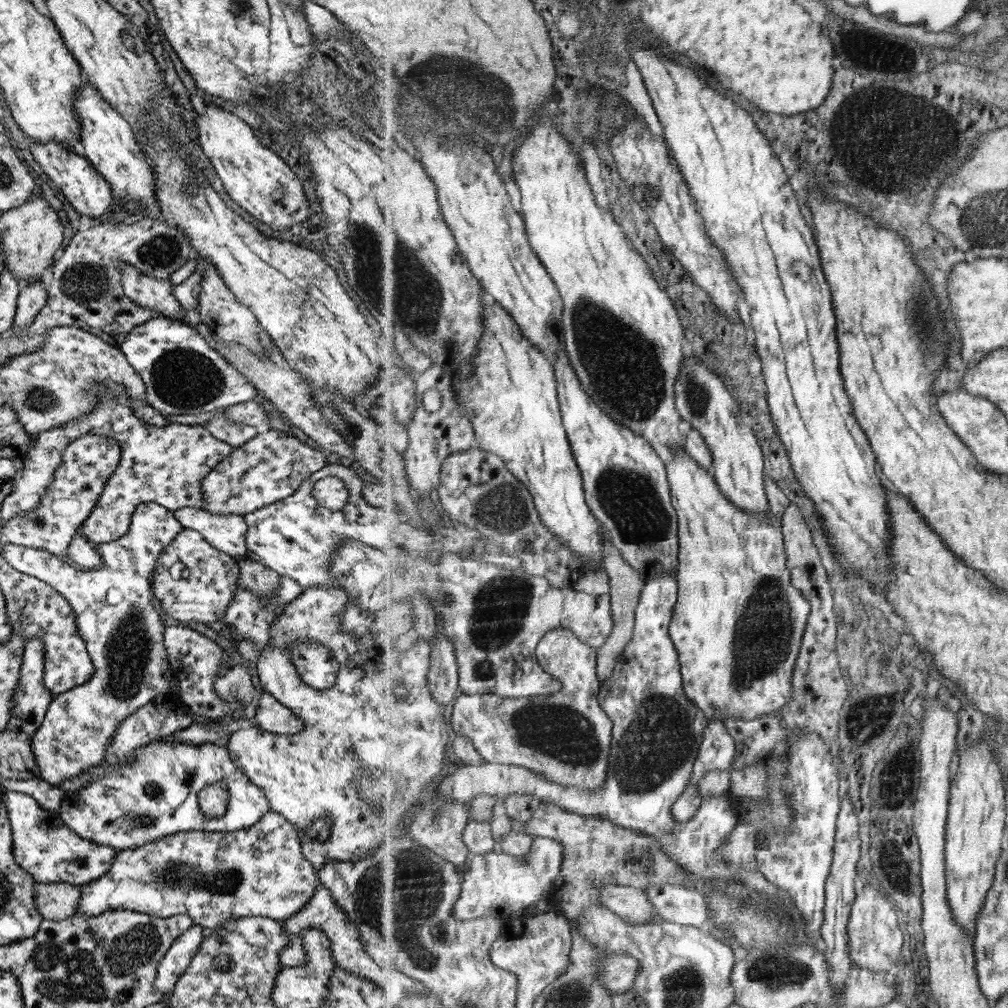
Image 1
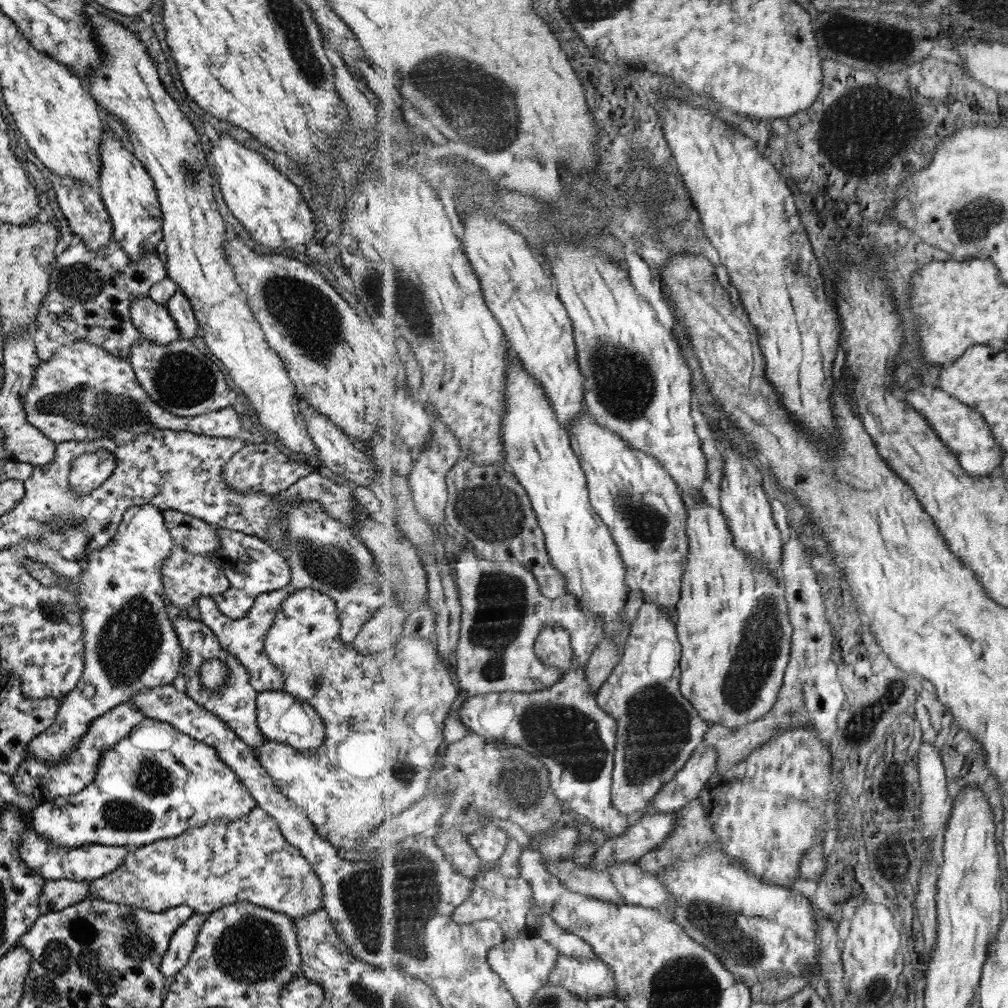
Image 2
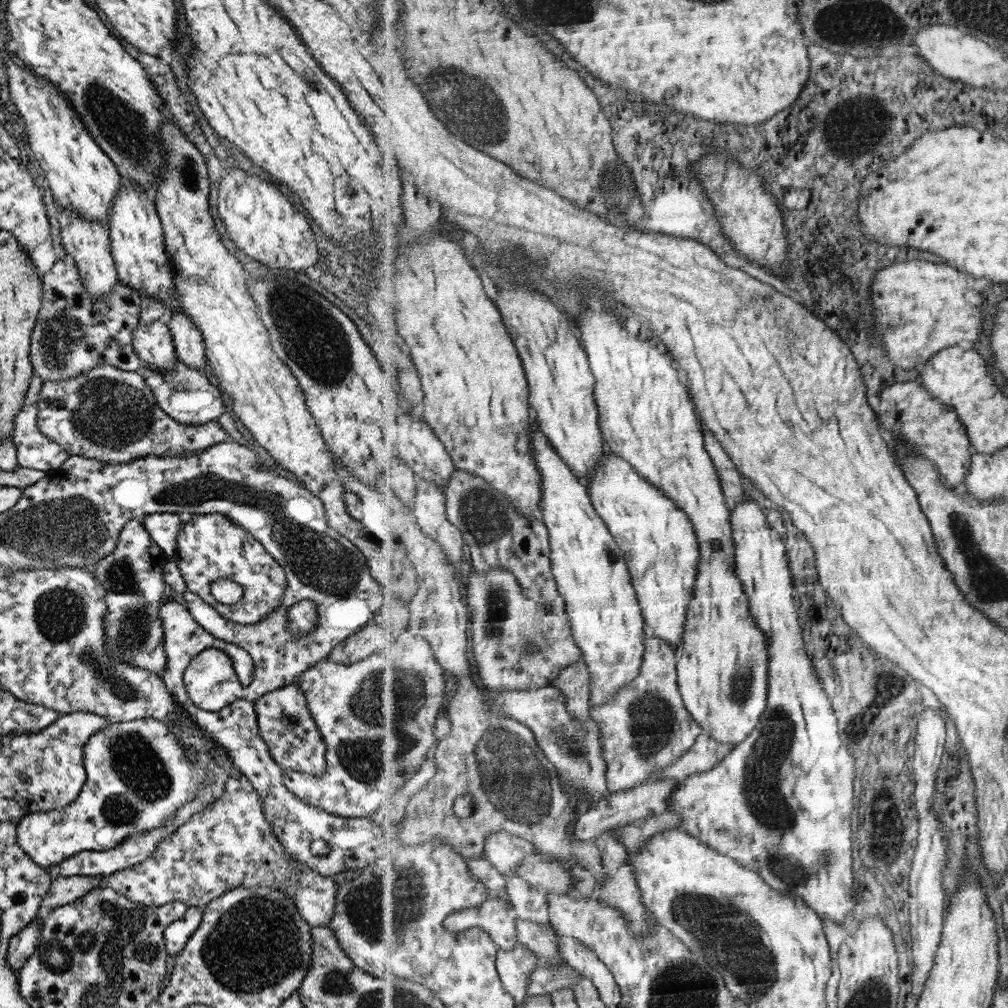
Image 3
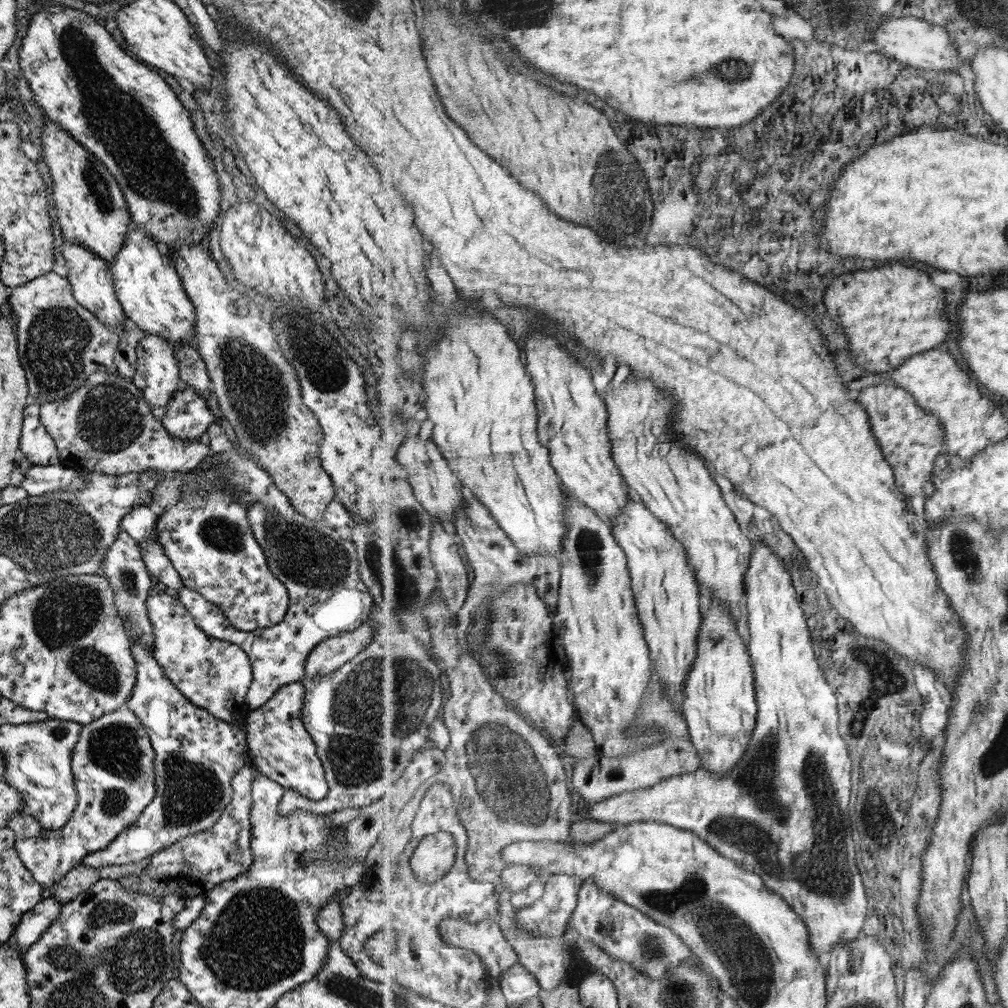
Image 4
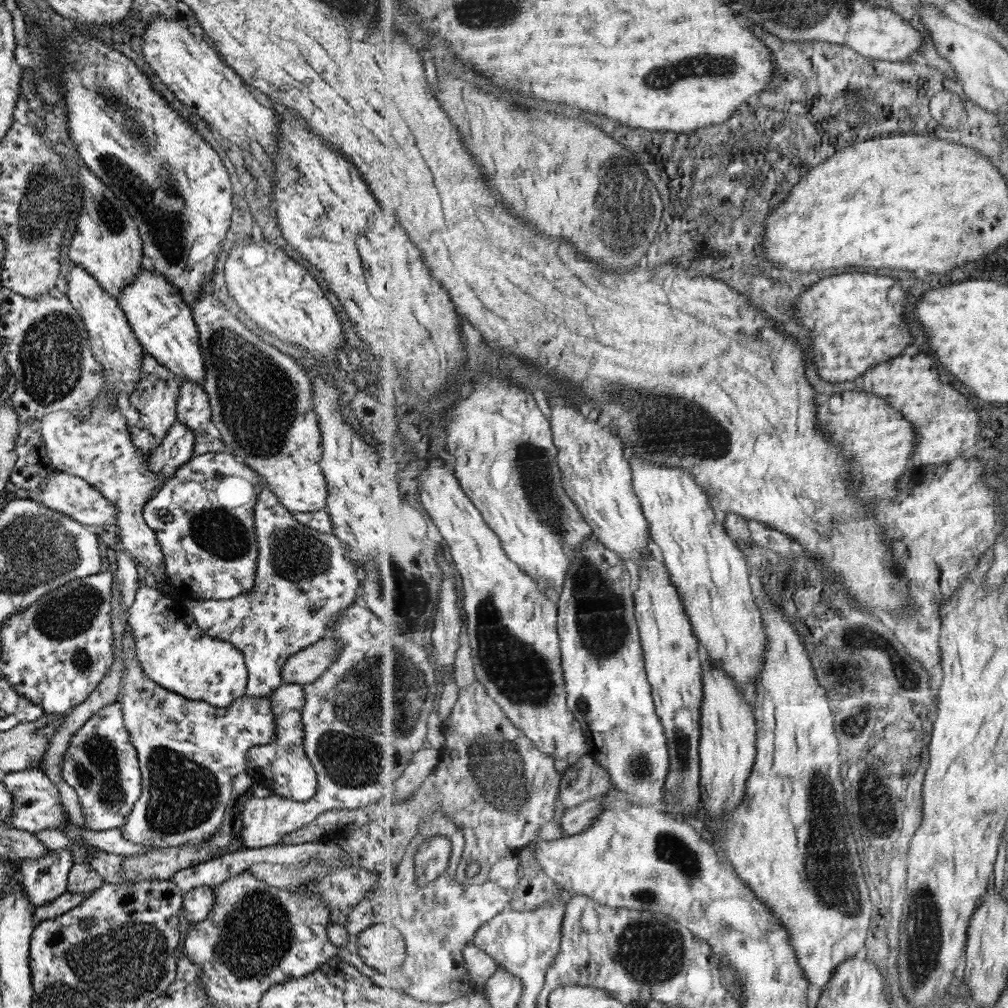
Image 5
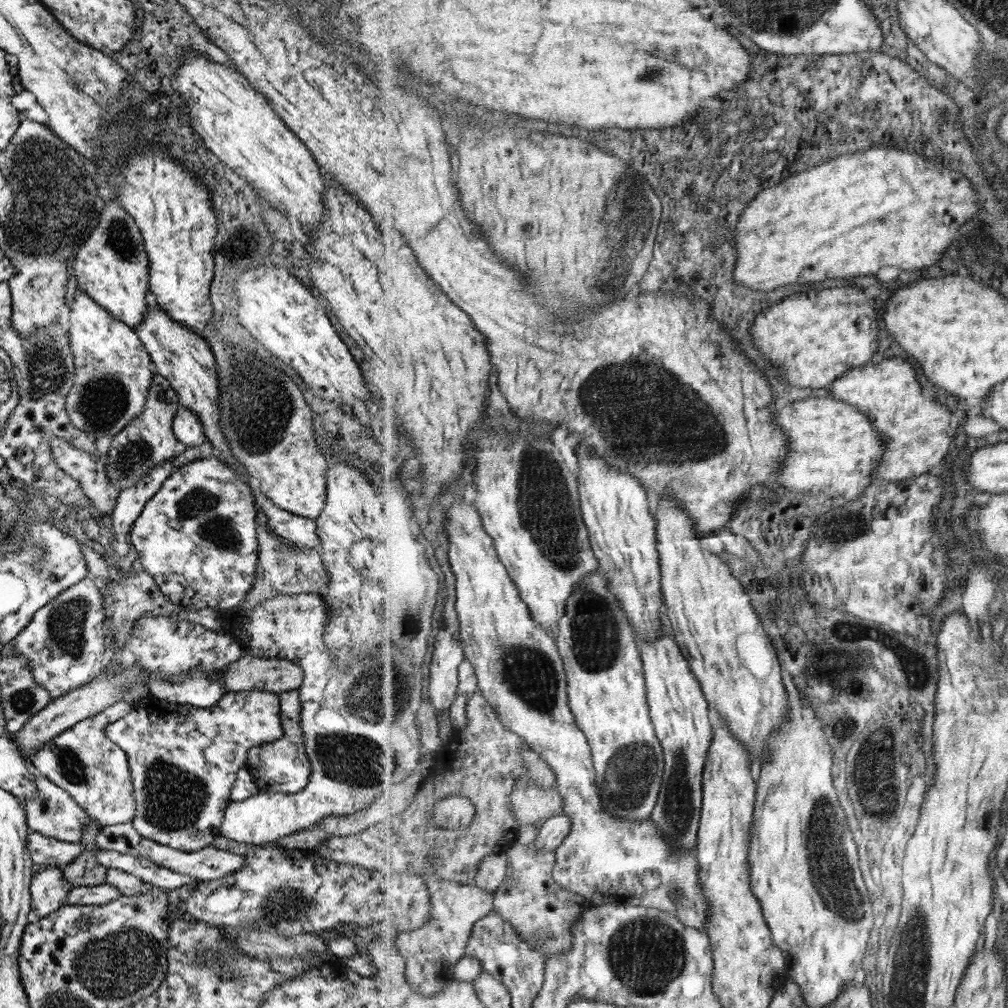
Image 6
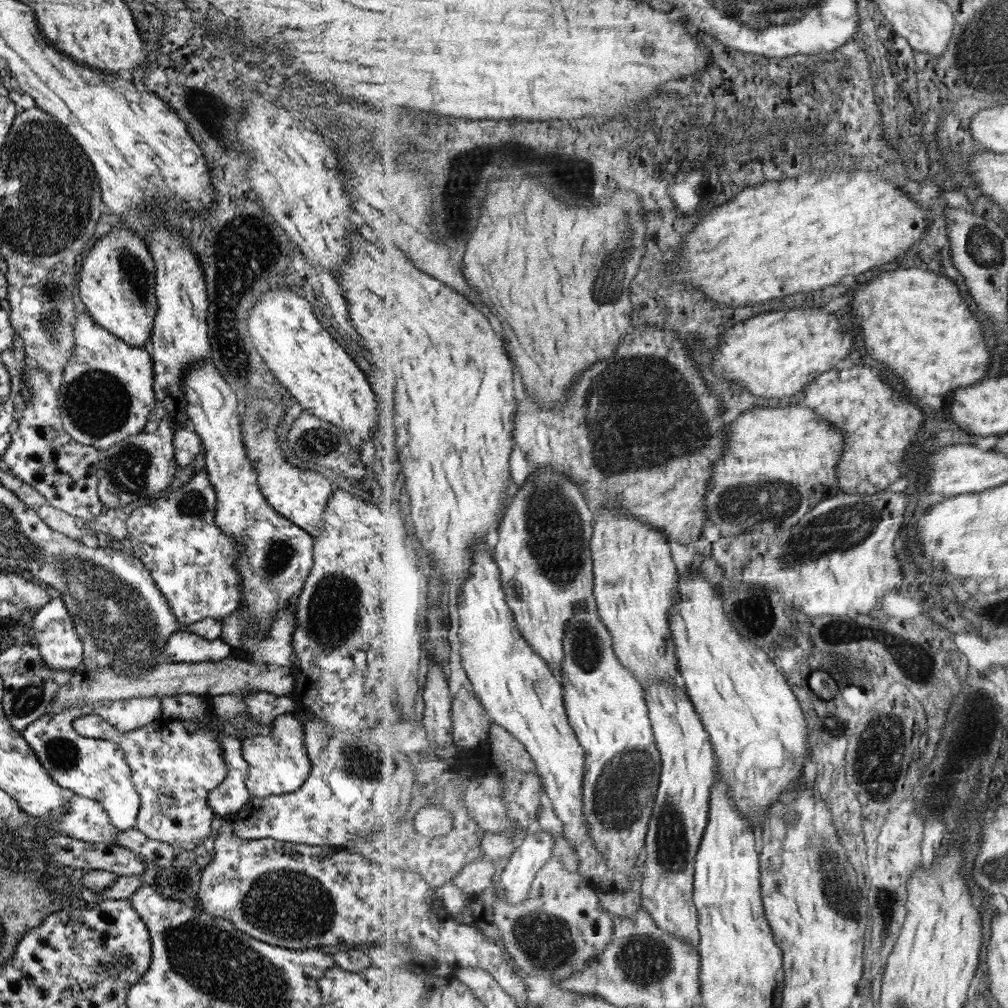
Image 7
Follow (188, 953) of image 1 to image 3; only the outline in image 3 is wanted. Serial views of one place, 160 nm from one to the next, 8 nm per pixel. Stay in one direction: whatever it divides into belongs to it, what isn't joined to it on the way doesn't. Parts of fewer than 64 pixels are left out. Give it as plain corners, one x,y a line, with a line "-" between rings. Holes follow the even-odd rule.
187,907
184,915
165,927
162,932
166,954
177,954
193,934
202,917
201,907

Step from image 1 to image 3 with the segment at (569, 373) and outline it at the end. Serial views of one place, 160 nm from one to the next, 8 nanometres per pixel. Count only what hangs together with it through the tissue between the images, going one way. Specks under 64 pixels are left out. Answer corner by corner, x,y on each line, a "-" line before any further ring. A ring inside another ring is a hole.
612,451
604,454
600,466
587,482
595,510
626,555
646,626
679,651
684,643
701,560
693,522
664,490
639,474
629,460

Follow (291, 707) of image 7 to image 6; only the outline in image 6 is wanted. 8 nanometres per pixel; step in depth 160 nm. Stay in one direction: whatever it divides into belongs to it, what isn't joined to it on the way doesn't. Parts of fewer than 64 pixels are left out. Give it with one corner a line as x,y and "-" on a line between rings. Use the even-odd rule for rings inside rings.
267,691
227,692
212,707
168,703
147,695
132,703
133,709
123,718
105,725
103,734
127,757
135,815
130,820
139,836
168,846
173,850
197,851
212,844
219,835
228,794
238,770
246,761
251,747
266,745
282,735
279,697

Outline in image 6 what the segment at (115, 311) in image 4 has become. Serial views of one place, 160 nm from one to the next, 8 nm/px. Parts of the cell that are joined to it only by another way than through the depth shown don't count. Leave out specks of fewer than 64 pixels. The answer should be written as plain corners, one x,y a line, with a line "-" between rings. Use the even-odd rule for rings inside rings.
77,288
74,295
69,303
67,328
74,377
65,395
64,409
70,423
88,437
111,438
141,414
151,384
152,360
133,328
115,320
82,290

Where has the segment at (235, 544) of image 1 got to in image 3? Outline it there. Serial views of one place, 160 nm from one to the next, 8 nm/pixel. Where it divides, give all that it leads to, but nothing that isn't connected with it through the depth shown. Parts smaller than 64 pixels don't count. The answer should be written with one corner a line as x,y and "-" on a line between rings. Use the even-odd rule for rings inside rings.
169,512
145,514
141,517
141,525
161,553
167,558
175,557
175,536
179,536
179,528
183,526
177,515

